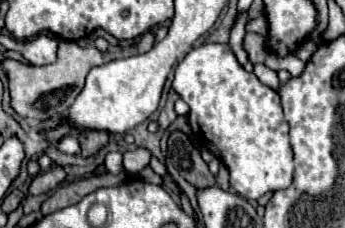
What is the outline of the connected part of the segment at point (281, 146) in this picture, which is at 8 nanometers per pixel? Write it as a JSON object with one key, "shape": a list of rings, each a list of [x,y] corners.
{"shape":[[[203,44],[193,48],[179,62],[175,70],[173,88],[191,108],[191,130],[197,142],[227,166],[231,174],[231,188],[239,196],[247,200],[259,200],[263,194],[285,190],[293,182],[295,164],[293,150],[289,144],[289,124],[283,116],[279,94],[273,88],[261,84],[255,74],[247,72],[237,62],[237,56],[229,48],[229,44]]]}

